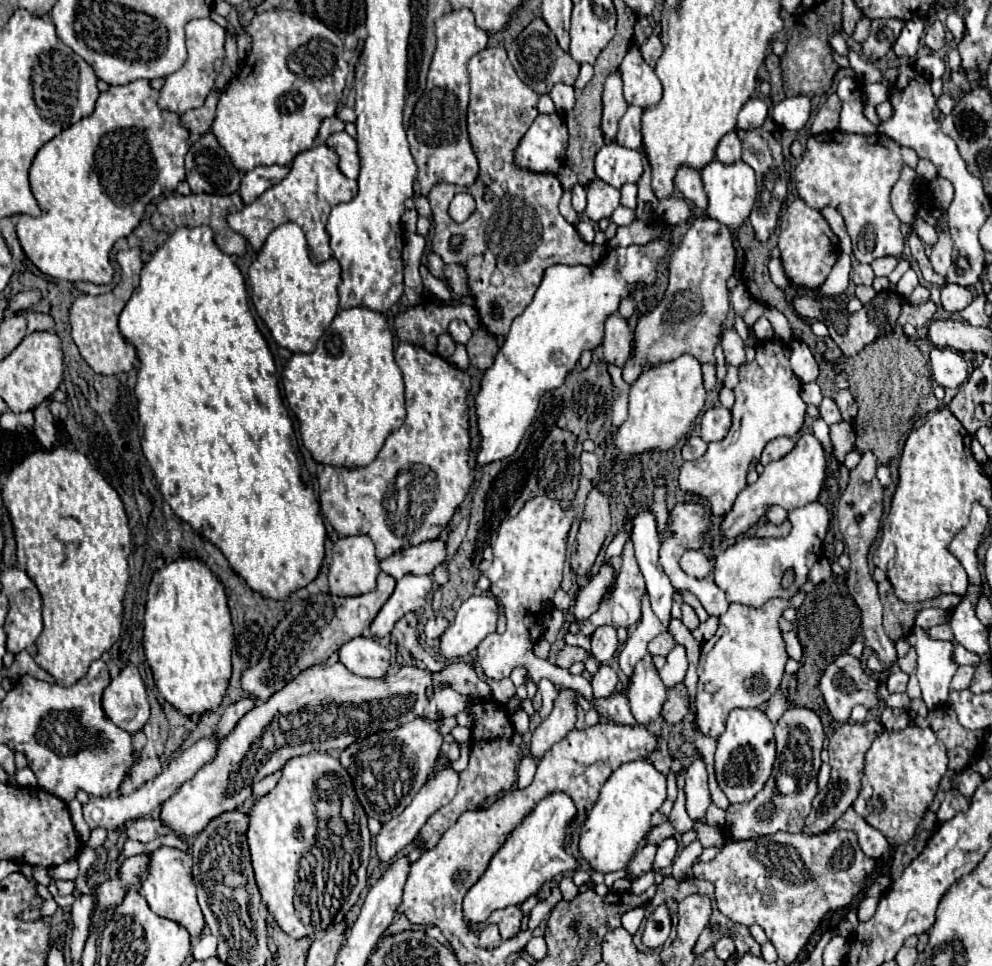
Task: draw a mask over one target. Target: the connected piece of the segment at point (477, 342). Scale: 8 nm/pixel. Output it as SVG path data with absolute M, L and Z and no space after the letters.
M478 328L474 330L470 342L466 344L466 350L470 356L470 364L476 366L478 370L486 370L490 368L490 364L494 364L494 356L498 354L498 344L492 334L488 334L484 328Z

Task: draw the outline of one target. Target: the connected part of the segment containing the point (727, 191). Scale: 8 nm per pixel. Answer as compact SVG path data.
M712 160L710 164L706 164L706 168L700 170L702 176L702 184L704 184L704 192L708 196L708 208L706 214L714 220L718 220L720 224L724 224L728 230L732 230L734 236L734 248L736 248L736 258L740 262L742 258L742 246L738 242L738 228L746 222L746 218L750 216L750 210L754 206L756 200L756 180L754 180L754 170L738 160L734 164L718 164L718 160Z

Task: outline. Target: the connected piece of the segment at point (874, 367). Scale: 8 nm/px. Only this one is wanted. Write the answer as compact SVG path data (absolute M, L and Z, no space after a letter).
M898 332L878 336L878 340L848 358L844 362L844 370L848 374L848 382L854 382L854 394L864 394L856 402L856 448L860 454L872 450L878 456L878 462L886 464L898 452L900 438L912 430L916 416L925 417L927 410L934 411L934 408L928 408L928 404L940 404L933 393L928 360L914 340Z

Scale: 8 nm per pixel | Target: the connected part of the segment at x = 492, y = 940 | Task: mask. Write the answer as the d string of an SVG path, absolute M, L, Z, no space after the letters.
M488 924L488 926L478 934L478 938L480 938L480 946L482 946L482 948L496 948L496 946L502 944L502 938L500 938L500 934L498 934L498 926L496 926L496 924Z

